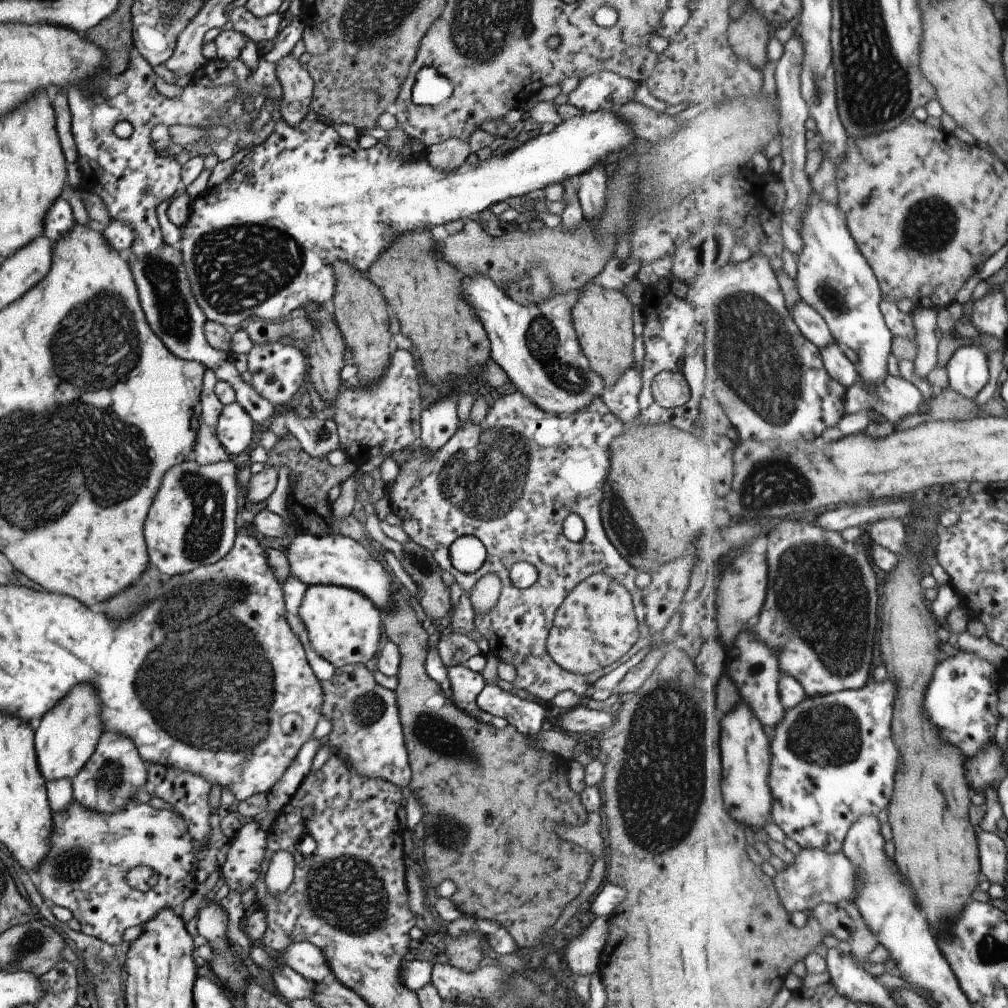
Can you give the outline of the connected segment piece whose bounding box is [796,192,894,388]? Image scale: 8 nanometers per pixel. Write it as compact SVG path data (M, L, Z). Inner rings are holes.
M817 192L809 198L809 210L801 222L801 236L804 246L796 256L799 294L825 317L836 342L857 354L858 376L865 388L877 388L887 376L894 336L881 310L884 299L879 278L853 238L840 206L825 202Z

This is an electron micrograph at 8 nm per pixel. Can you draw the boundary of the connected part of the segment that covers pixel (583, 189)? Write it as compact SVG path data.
M595 164L583 174L579 174L579 187L576 191L577 201L585 222L601 220L603 216L603 192L605 192L605 172L603 164Z

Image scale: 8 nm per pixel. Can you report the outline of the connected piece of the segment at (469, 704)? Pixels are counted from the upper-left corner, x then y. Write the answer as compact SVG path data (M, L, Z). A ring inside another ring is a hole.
M462 665L451 666L446 670L451 699L457 708L462 709L473 720L487 726L501 729L508 725L507 720L499 718L499 716L491 716L491 714L477 708L475 697L484 687L480 672L472 671Z

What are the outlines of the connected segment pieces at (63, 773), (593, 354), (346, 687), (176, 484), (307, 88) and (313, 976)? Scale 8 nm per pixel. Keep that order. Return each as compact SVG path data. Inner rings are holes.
M77 686L73 692L65 696L65 700L61 700L61 704L57 704L57 708L53 708L53 712L47 712L41 718L33 734L37 756L35 760L45 782L73 778L93 754L97 738L101 734L101 726L97 720L97 700L93 696L93 690L89 690L87 686Z
M586 284L571 306L571 324L575 329L583 356L591 370L603 380L604 386L617 378L633 362L633 333L631 332L631 304L621 291L607 290L597 284Z
M363 663L343 665L335 669L335 674L329 680L318 681L323 690L319 716L331 724L325 744L329 748L330 756L339 756L341 760L345 760L357 772L357 776L381 778L400 789L407 787L410 780L410 768L393 691L377 684Z
M192 457L165 472L143 522L149 562L164 578L215 564L231 550L237 530L237 506L241 503L235 474L231 461L199 466Z
M291 54L275 62L275 76L281 85L280 116L289 126L297 126L310 110L314 90L311 77Z
M293 942L280 953L282 964L287 964L309 982L317 983L331 978L331 970L325 956L310 942Z

